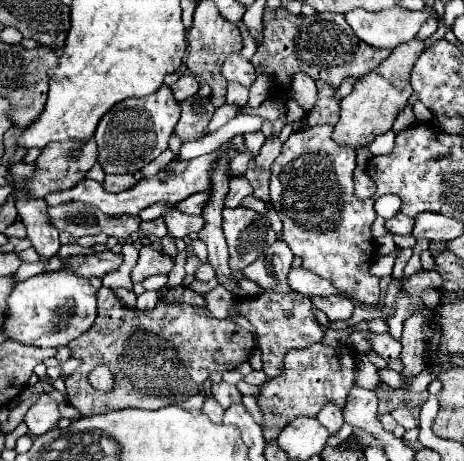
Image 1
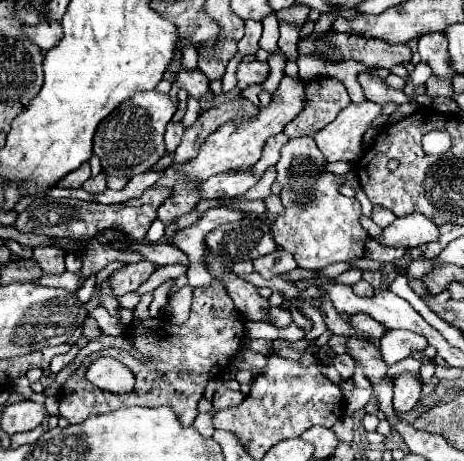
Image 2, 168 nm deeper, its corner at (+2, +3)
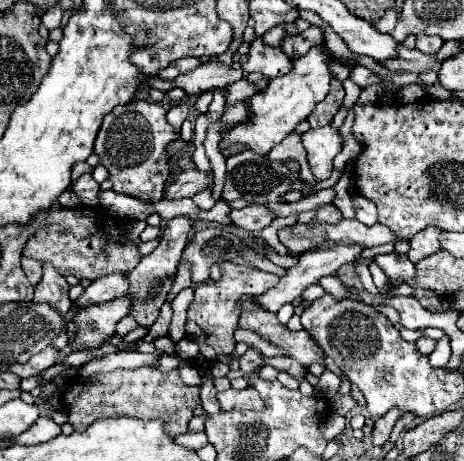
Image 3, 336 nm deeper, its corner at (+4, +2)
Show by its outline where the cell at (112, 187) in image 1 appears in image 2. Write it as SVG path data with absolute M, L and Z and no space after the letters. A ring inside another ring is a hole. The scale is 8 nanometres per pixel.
M101 171L97 177L91 177L87 183L83 183L83 189L89 193L103 193L107 189L107 175Z

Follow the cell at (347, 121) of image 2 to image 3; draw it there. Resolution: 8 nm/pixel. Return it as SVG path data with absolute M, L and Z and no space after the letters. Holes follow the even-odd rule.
M333 126L311 128L303 136L307 162L317 180L327 180L333 170L333 158L341 152L341 136Z

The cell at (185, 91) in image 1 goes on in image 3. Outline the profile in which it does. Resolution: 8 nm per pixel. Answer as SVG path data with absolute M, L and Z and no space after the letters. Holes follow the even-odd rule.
M207 62L207 64L201 64L193 70L177 76L174 80L147 76L146 82L151 88L157 88L163 92L167 92L173 87L179 87L183 88L189 96L199 96L207 90L227 88L229 82L235 82L241 76L243 76L241 68L233 68L223 62Z

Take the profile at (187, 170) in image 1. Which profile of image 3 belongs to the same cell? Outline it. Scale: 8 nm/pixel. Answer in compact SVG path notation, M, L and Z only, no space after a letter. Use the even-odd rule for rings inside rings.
M311 46L311 50L305 56L299 56L293 60L293 72L273 78L267 86L267 90L255 94L247 100L251 108L251 118L247 124L235 126L223 134L221 146L229 146L233 142L245 144L255 154L269 154L273 146L277 146L285 136L293 132L293 128L303 122L313 108L329 94L329 82L333 78L333 72L329 70L329 60L333 58L331 50L327 46Z

